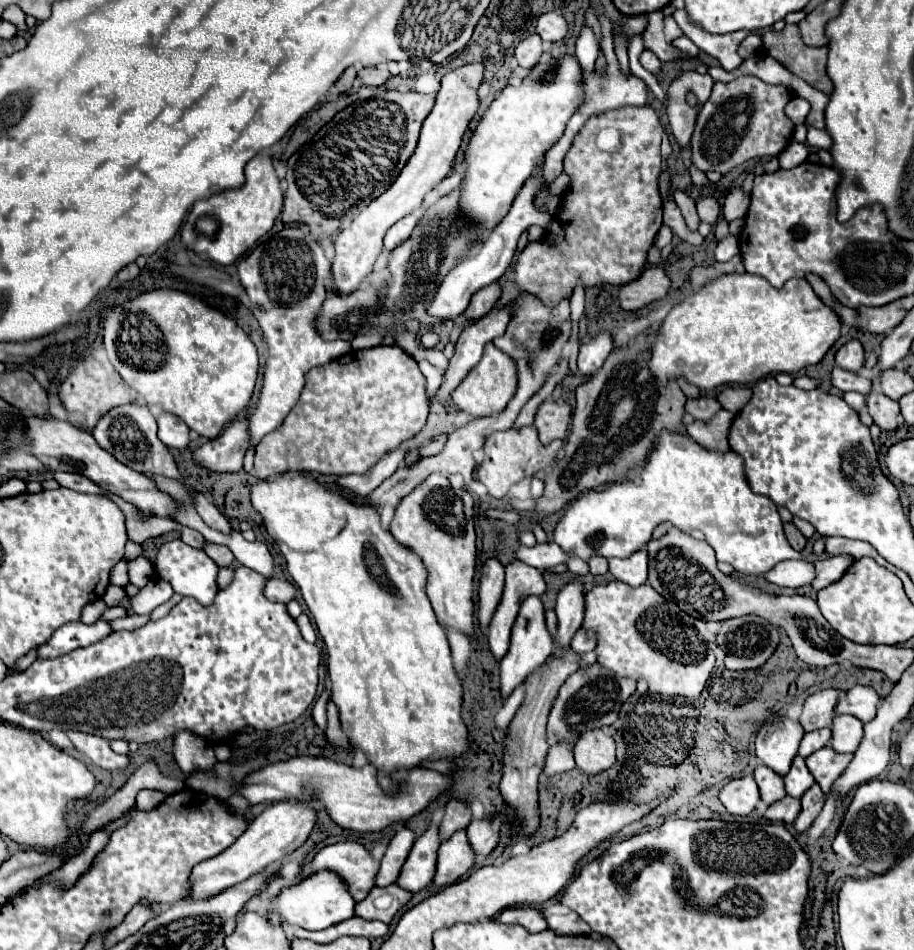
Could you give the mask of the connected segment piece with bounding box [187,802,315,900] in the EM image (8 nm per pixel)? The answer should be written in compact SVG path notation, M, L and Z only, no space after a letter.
M275 802L267 806L249 826L247 830L233 842L227 850L213 856L211 860L199 862L191 872L191 890L187 894L189 900L207 900L211 896L221 894L229 886L245 882L247 878L259 874L269 864L279 862L283 856L295 852L309 836L315 824L315 806L297 804L297 802Z

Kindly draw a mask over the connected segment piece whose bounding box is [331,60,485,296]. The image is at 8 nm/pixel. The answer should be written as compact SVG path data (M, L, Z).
M471 62L463 64L451 72L447 72L441 80L441 88L437 92L435 106L431 114L425 118L421 136L417 142L417 148L413 156L407 160L407 166L401 170L397 180L389 186L387 192L383 192L379 198L371 200L365 210L359 212L359 216L351 222L349 228L341 230L335 238L335 262L331 268L331 278L337 296L347 296L355 292L361 284L361 280L371 274L373 264L383 250L383 236L385 232L403 216L411 214L415 208L421 206L425 194L433 190L451 170L453 160L457 156L457 150L461 146L461 138L475 116L479 108L479 96L477 88L483 82L485 62Z

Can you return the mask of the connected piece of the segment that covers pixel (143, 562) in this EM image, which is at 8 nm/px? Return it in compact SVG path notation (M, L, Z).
M137 556L133 560L127 560L127 574L131 584L143 588L153 576L153 564L145 556Z

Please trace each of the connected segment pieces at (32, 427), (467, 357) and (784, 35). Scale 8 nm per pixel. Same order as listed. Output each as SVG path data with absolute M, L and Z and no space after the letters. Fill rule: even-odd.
M27 418L27 434L31 434L31 454L35 454L45 468L61 470L61 472L77 472L95 484L103 486L103 490L121 496L125 502L135 504L141 512L159 518L175 518L179 506L173 496L161 492L153 478L145 476L143 472L135 472L133 468L121 464L117 458L107 454L93 438L93 434L83 432L69 422L55 420L55 418Z
M499 308L483 318L479 318L477 322L469 324L457 344L455 344L455 354L449 360L449 366L443 374L443 384L439 386L439 390L435 392L433 400L431 400L431 412L443 412L443 404L451 398L451 392L465 380L465 376L469 374L469 370L481 360L483 354L483 346L499 336L503 336L505 328L509 324L509 312L505 308Z
M787 24L781 32L765 32L763 34L765 52L779 60L781 64L787 64L787 70L791 70L795 76L803 78L809 86L831 94L833 84L825 74L827 64L827 46L821 48L809 48L801 42L799 30L795 24Z

